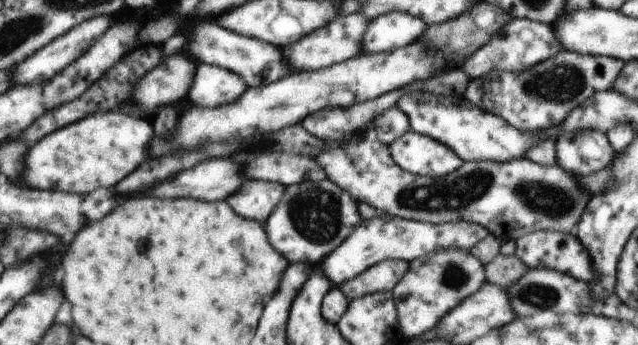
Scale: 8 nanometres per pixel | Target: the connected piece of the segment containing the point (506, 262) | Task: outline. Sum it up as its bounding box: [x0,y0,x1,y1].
[484,253,528,289]

